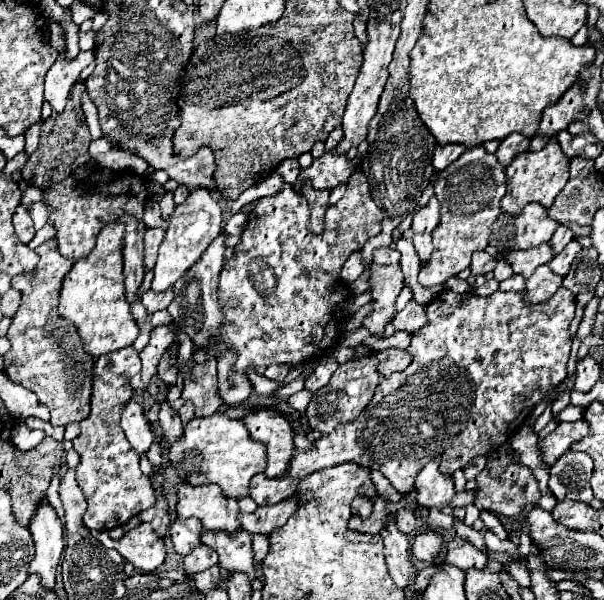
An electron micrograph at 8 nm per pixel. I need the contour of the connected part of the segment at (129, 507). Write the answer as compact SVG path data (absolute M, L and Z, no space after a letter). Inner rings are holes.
M133 347L119 349L95 361L91 415L81 423L81 433L73 441L73 449L81 457L81 463L77 467L77 483L87 499L83 523L89 529L109 531L113 527L125 525L131 517L139 515L155 503L151 481L141 473L139 455L135 453L135 449L131 449L131 443L127 441L119 425L123 403L133 395L129 379L139 373L139 369L141 359Z

